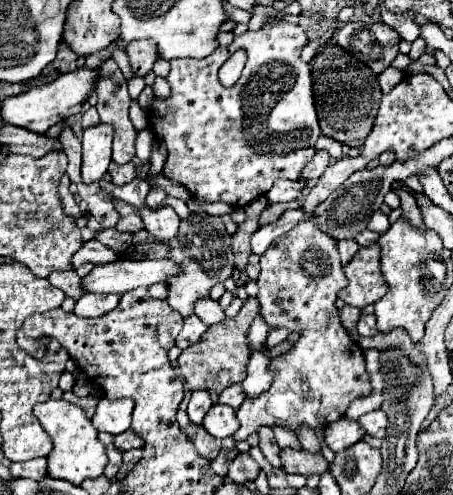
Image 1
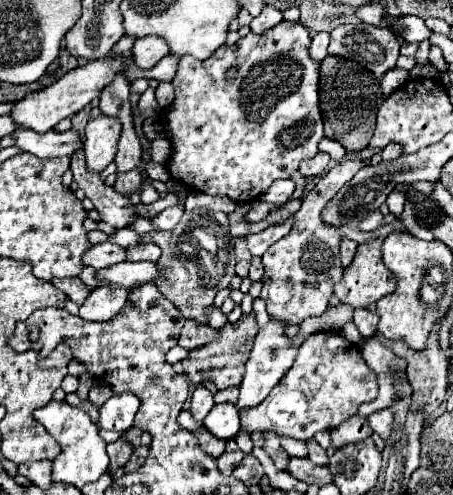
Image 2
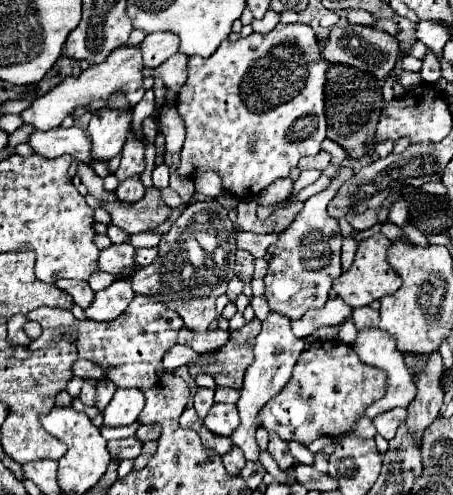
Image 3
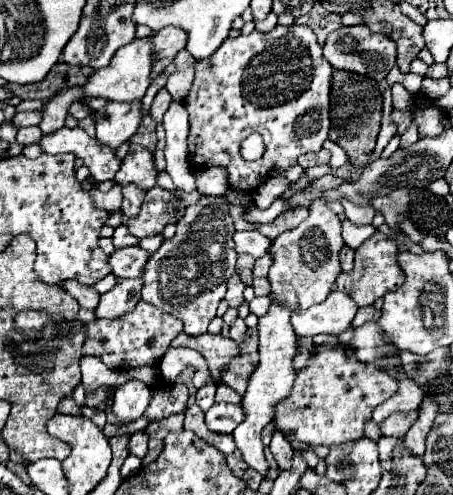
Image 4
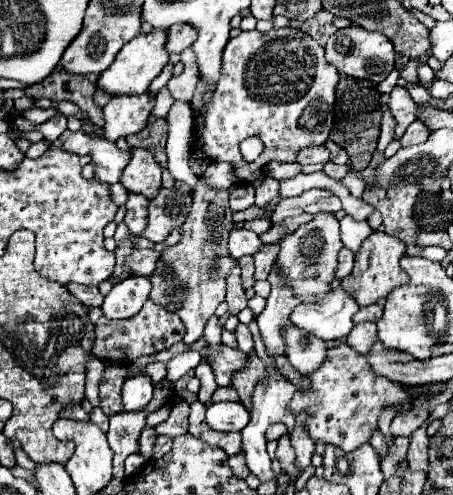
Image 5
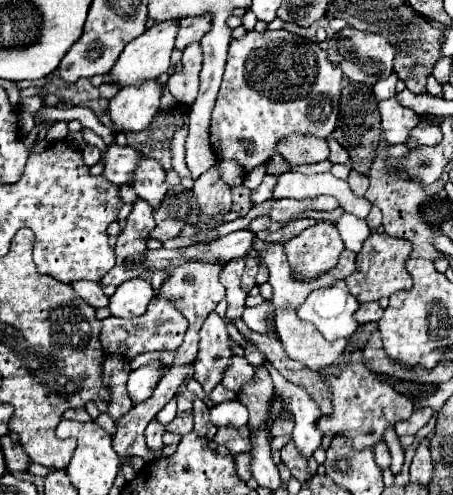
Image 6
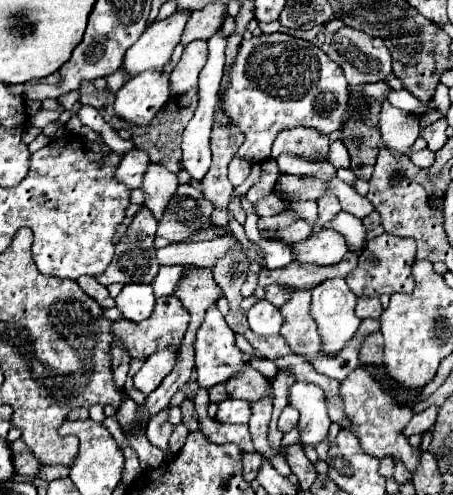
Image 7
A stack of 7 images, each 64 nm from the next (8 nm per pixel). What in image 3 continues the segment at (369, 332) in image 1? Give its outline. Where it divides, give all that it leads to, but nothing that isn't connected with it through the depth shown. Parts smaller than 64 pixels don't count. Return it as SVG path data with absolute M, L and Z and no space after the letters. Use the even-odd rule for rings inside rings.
M364 306L364 308L354 308L354 314L352 314L352 322L356 324L356 328L366 328L368 324L378 324L380 316L378 316L378 310L370 308L370 306Z

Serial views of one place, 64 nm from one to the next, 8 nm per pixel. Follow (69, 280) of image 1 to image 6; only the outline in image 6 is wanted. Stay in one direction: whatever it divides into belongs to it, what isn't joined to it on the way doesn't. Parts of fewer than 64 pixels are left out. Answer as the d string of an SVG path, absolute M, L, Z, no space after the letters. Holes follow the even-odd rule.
M78 280L76 284L72 284L72 288L76 290L76 294L80 294L84 300L88 300L88 304L92 304L94 308L106 308L108 306L108 296L102 292L102 286L98 282Z

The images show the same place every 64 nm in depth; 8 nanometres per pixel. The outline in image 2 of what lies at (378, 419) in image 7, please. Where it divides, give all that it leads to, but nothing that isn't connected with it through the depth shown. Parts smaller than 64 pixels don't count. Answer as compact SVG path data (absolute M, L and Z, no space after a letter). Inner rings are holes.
M316 332L300 346L300 352L298 352L296 362L294 362L292 370L288 372L288 376L284 376L284 380L280 380L280 384L270 392L270 396L262 404L252 408L250 412L240 412L240 416L242 416L240 420L242 420L242 428L246 432L270 430L270 432L276 432L280 436L288 436L288 438L308 442L320 430L338 428L342 422L346 422L348 418L352 418L356 414L360 404L372 402L376 396L378 396L376 372L372 372L366 366L356 344L348 342L338 332Z

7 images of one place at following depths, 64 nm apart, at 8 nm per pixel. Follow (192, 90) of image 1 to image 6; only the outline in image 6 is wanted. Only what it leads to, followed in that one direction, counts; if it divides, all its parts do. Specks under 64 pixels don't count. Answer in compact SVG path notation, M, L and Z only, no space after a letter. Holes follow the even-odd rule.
M266 30L262 34L248 32L240 40L232 40L224 80L218 92L218 100L212 112L210 138L220 138L222 158L236 160L246 172L268 162L276 154L276 142L288 132L308 132L312 136L328 138L338 122L340 114L340 92L342 92L342 70L326 58L326 52L288 30ZM240 140L252 142L252 152L244 148Z

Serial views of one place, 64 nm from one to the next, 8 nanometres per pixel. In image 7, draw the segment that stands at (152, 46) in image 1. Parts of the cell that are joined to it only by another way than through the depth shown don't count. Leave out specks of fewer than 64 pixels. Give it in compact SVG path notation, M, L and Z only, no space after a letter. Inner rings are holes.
M208 4L200 10L194 10L186 28L184 28L184 34L182 34L182 44L190 44L192 40L208 40L210 36L214 36L224 20L228 16L228 10L224 4Z

